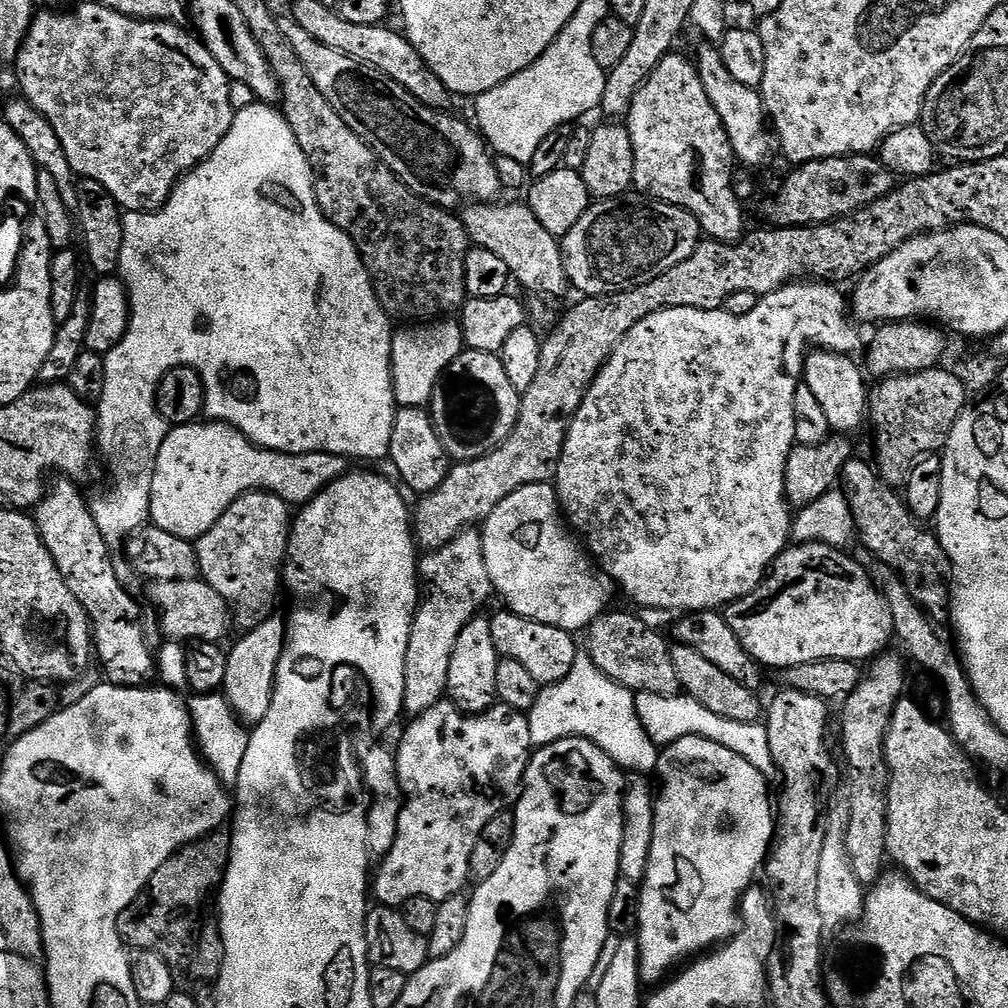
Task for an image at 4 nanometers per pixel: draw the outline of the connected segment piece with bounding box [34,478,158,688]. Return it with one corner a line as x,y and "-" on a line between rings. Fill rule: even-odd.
67,478
57,480
60,481
45,491
43,500
34,509
36,528
66,586
70,586
70,594
74,594
86,610
92,624
94,656
107,683
127,688
145,687
151,681
148,679
157,675
158,660
139,624
140,608
135,598
124,589
125,581
116,572
117,561
112,560
113,549
109,548
102,530
98,530
89,501
84,501
73,481

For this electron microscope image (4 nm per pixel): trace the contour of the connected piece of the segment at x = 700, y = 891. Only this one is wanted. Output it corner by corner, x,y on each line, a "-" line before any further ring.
697,736
678,738
678,742
661,751
655,775
660,776
660,788
658,784
654,796
654,842
648,872
644,875
643,884
639,885
638,927
640,979
651,986
659,985
685,962
715,949
736,935
740,901
753,887
756,871
765,867
774,835
774,800
768,797
769,781
761,772
754,770
746,758
738,758
734,750
726,750
726,746
718,746
718,742

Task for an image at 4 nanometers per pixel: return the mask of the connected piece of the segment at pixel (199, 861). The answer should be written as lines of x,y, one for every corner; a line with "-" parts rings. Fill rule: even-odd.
221,830
212,833
210,836
204,837
202,840
196,840
193,844
188,844
184,848
179,848
166,862
162,862
162,866
158,866
158,870
150,878
148,885
141,890
138,898
134,898
134,902
130,902
130,906
126,906
126,910
122,910
122,914
118,918
116,925
120,931
120,939
124,941
129,949
150,950
154,954
158,954
158,958
162,958
168,965
172,967
172,971
177,977
188,980
204,980
200,982
212,982
220,974
220,967
224,961
224,943
222,942
222,934
220,933
220,917
218,915
218,897
220,887
224,885
224,879
228,873
228,863
230,862
230,854
232,853
232,837
227,831

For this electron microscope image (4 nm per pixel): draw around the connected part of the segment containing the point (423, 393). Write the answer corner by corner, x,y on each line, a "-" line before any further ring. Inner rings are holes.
456,318
412,322
392,333
392,389
400,408
423,408
431,401
440,376
465,351
464,331

